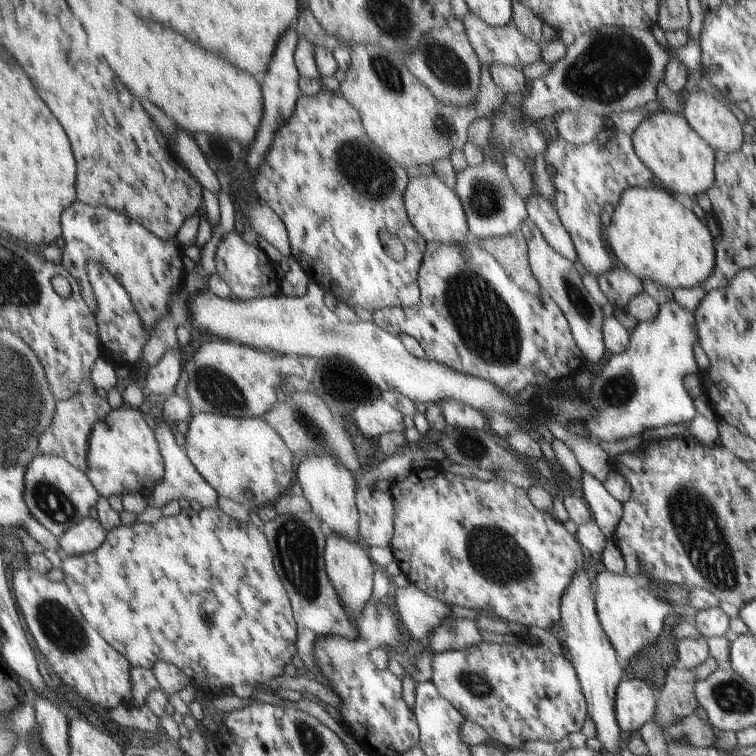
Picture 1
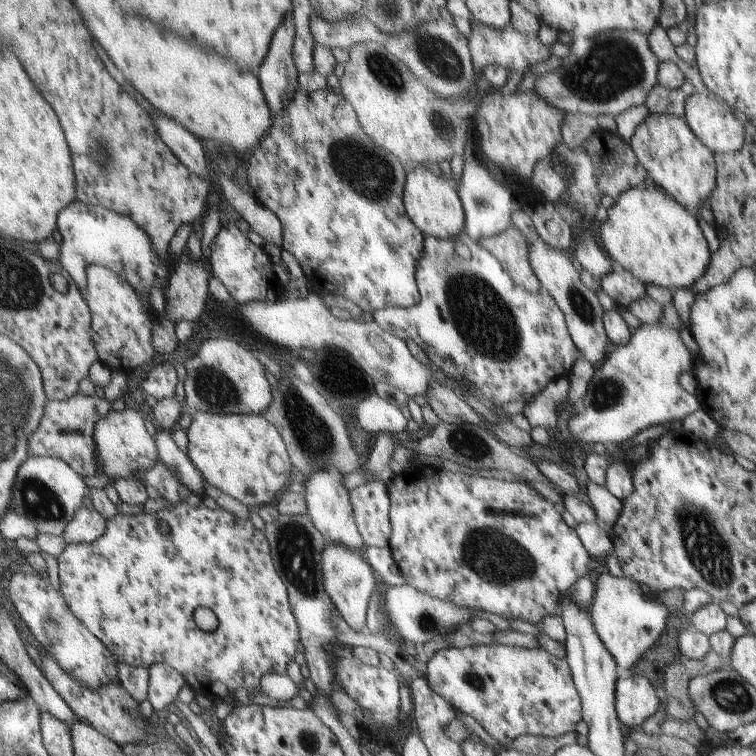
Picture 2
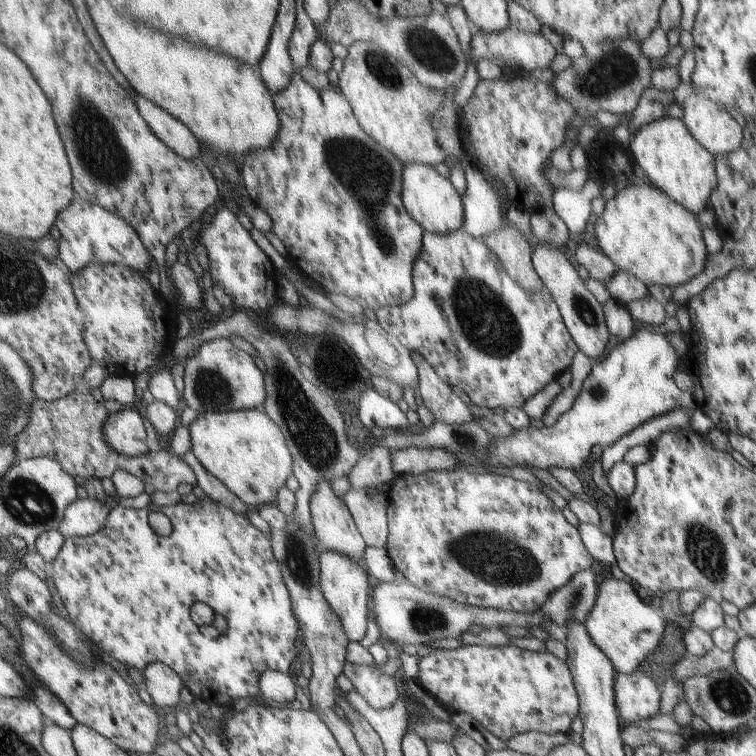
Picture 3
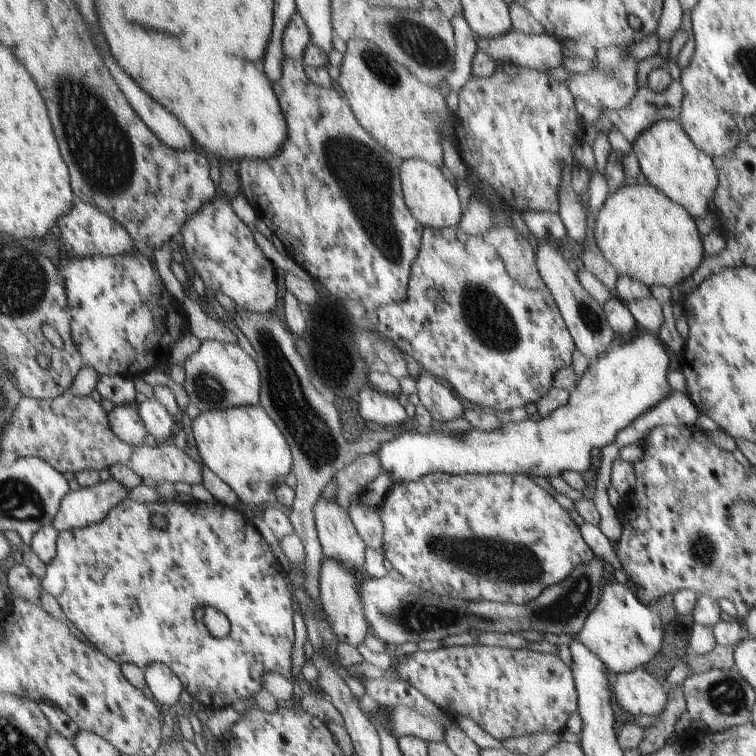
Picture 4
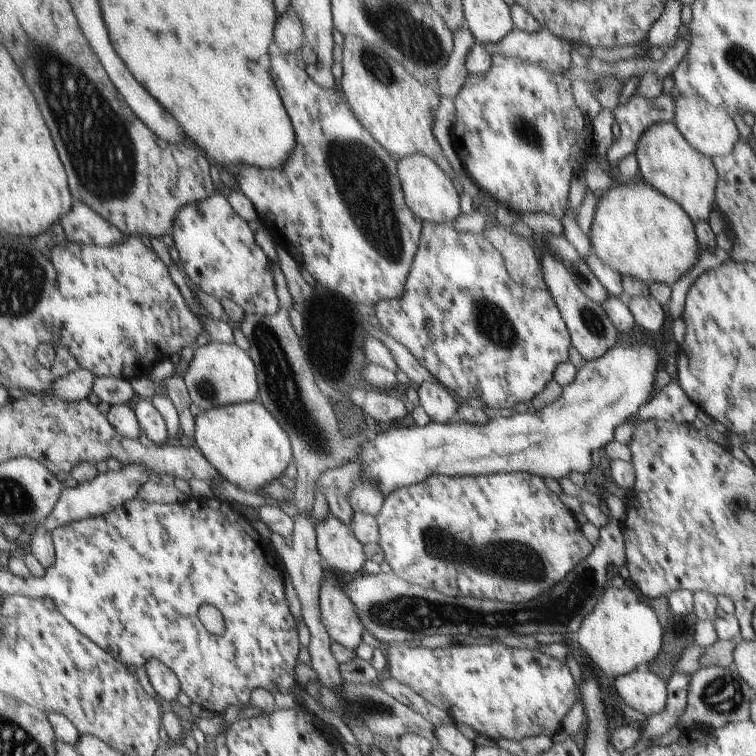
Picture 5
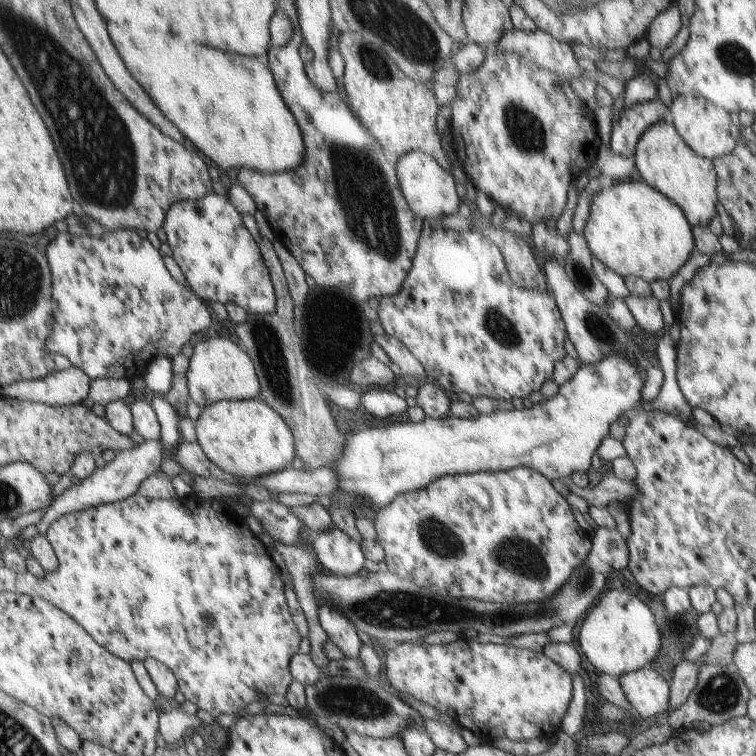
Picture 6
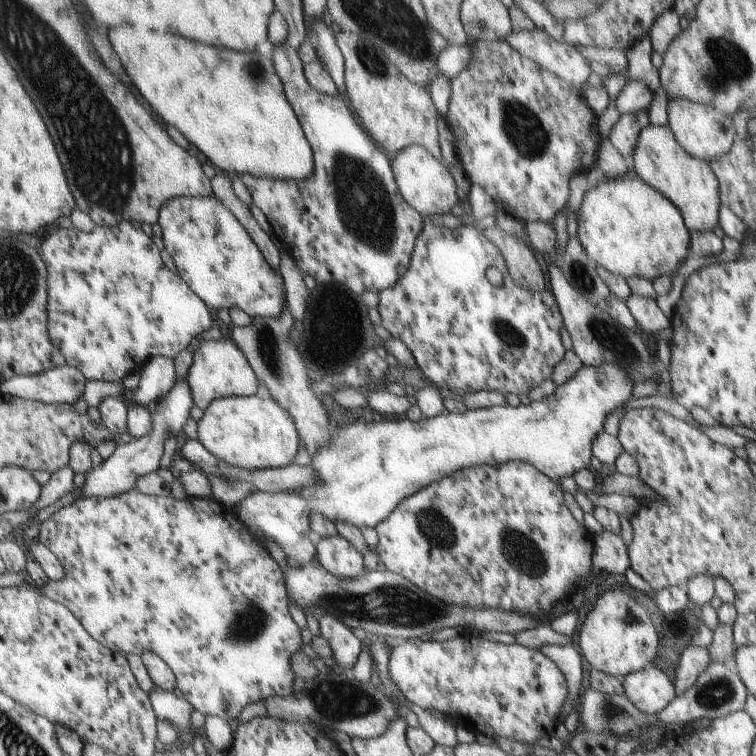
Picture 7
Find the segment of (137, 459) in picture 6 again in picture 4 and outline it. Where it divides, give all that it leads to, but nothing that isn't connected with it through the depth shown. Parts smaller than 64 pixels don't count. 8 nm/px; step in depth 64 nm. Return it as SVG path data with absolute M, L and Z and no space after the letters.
M111 478L92 488L82 487L68 494L60 506L60 516L54 518L53 526L61 532L66 530L88 530L88 526L100 524L126 499L130 499L131 490L122 482Z

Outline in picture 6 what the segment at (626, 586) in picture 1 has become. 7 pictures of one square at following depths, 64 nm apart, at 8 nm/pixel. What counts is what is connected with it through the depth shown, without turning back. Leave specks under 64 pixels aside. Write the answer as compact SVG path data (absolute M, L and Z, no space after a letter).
M607 587L601 597L586 616L580 632L578 644L586 660L597 672L608 674L618 679L624 674L646 667L660 650L660 632L656 628L654 616L648 606L636 598L632 592L618 592Z

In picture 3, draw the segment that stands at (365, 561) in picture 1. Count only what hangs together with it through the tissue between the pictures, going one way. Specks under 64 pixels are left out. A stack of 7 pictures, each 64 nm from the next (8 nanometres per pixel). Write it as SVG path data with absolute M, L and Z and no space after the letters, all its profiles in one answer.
M322 550L319 558L320 584L322 594L334 614L338 614L342 628L346 636L350 636L352 642L359 642L366 634L366 624L371 612L371 596L373 584L375 583L369 576L361 560L352 560L344 554L332 552L332 550Z

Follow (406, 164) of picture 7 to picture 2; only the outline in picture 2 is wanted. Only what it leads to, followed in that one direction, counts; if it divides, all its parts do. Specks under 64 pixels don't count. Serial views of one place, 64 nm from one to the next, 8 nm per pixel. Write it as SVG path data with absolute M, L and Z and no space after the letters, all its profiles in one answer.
M417 166L406 174L404 186L404 206L410 220L422 234L440 240L458 239L464 233L464 212L460 204L460 194L442 178L430 172L425 166Z

